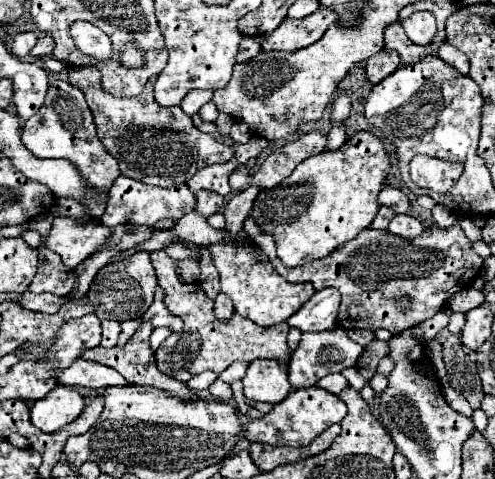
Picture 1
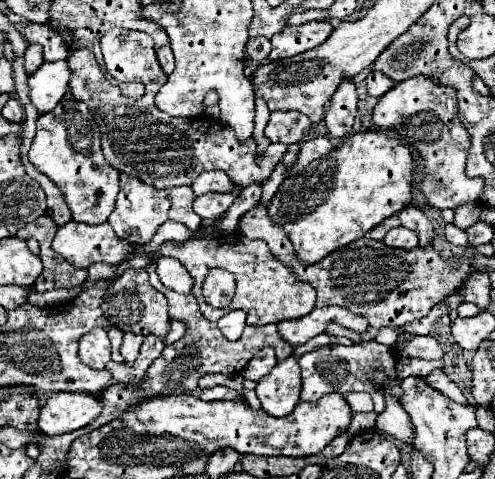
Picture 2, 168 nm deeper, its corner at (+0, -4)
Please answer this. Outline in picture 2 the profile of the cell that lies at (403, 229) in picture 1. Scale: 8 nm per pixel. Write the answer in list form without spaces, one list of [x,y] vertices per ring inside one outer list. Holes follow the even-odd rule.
[[[395,227],[391,229],[385,239],[383,239],[389,247],[403,247],[403,249],[413,249],[419,245],[419,239],[417,239],[417,233],[415,231],[409,231],[405,227]]]

